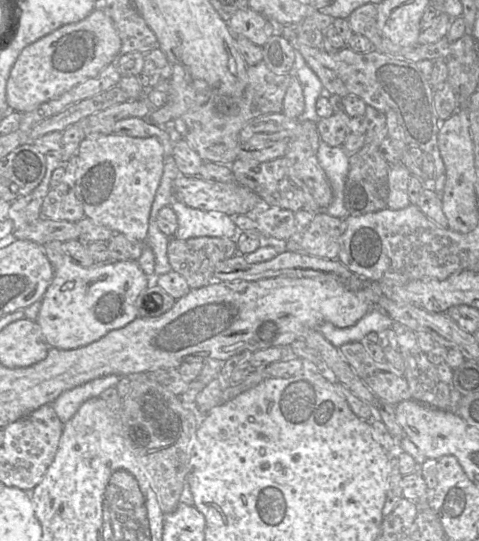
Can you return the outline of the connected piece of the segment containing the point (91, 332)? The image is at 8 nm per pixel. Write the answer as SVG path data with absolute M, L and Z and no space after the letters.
M48 242L42 248L54 268L54 278L40 300L36 322L50 348L71 350L86 346L105 336L108 332L123 328L137 315L136 301L149 285L151 278L142 271L137 261L109 261L84 268L73 262L63 251L62 242Z

